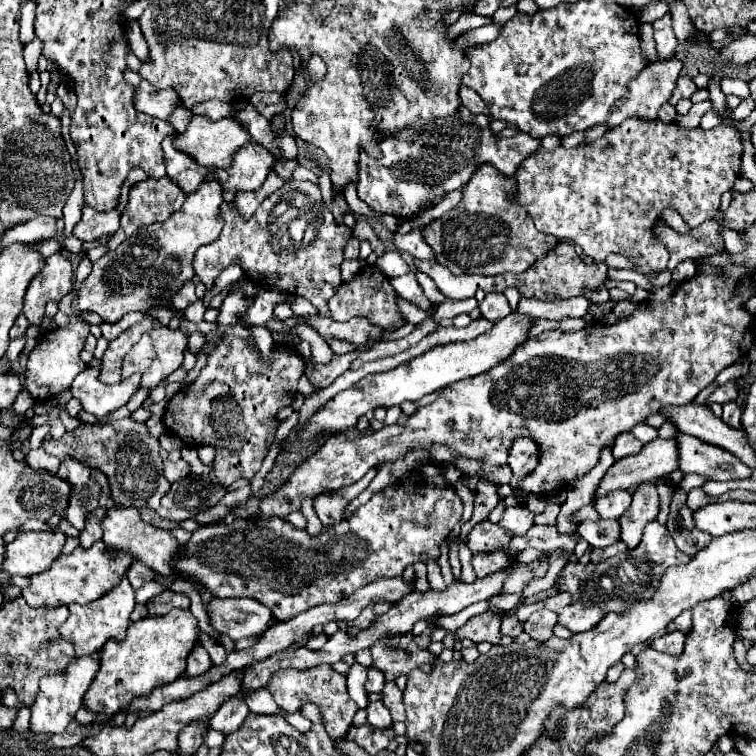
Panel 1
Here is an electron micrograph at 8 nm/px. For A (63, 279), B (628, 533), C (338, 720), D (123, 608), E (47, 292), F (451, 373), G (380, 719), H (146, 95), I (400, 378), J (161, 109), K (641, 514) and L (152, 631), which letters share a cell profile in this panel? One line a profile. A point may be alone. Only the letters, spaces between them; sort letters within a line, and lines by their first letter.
A E
B K
C
D
F I
G
H J
L

